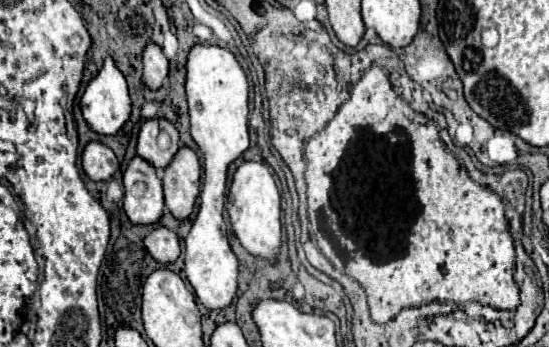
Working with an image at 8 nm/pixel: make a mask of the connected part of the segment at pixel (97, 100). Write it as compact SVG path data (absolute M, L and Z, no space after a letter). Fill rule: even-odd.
M105 58L105 64L99 70L99 74L85 88L79 106L81 106L81 112L87 120L87 124L97 134L117 134L121 130L121 126L129 120L129 116L131 116L131 96L129 96L127 80L121 74L121 70L115 66L113 58Z

